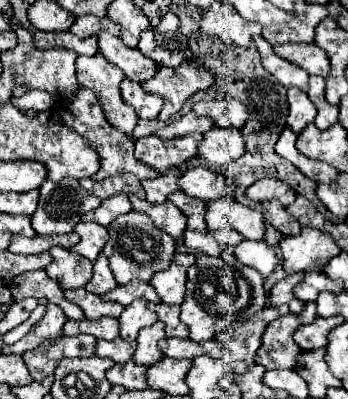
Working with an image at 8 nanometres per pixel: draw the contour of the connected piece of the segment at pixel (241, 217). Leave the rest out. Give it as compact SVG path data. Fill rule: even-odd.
M225 195L221 199L207 203L207 227L209 229L223 229L233 227L245 239L261 241L265 237L265 221L263 213L251 207L245 207L235 201L233 195Z

